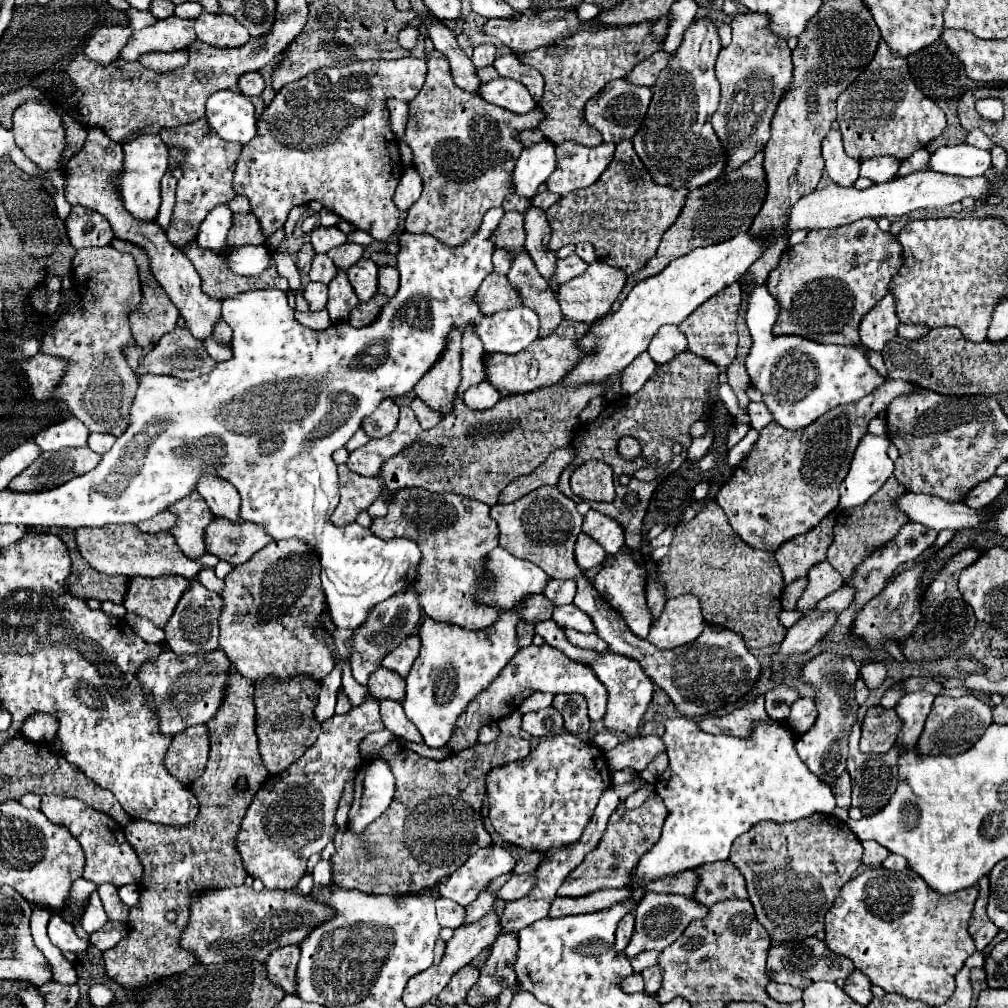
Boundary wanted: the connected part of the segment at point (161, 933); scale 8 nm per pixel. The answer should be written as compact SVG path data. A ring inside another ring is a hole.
M230 664L228 670L228 684L224 692L224 702L216 716L206 724L208 734L210 734L210 756L204 774L190 784L190 790L196 792L196 798L200 802L200 812L194 822L188 826L160 826L160 824L150 824L150 822L138 822L130 820L124 826L126 840L130 846L136 850L144 874L138 882L140 890L140 900L136 906L130 908L128 914L128 936L122 938L114 948L104 952L104 962L106 962L106 972L108 976L118 982L126 990L144 990L146 986L158 982L160 978L168 978L172 974L182 974L190 966L198 964L196 956L190 954L190 950L184 950L180 946L180 936L184 928L188 928L188 918L190 918L190 904L192 898L198 896L200 892L206 890L220 890L220 888L230 888L230 886L240 886L244 884L244 868L240 866L240 856L236 854L236 830L240 828L240 818L244 818L244 810L248 810L248 802L252 798L252 792L260 790L260 786L268 778L268 770L260 762L260 752L258 752L258 740L256 740L256 724L254 724L254 684L244 678L234 664ZM244 776L248 780L248 790L246 792L236 792L234 782ZM168 910L176 910L178 918L174 922L168 922L164 914Z

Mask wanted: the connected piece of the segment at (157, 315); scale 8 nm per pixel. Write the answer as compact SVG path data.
M118 238L112 240L112 246L114 246L118 252L128 252L128 254L132 254L134 260L136 260L136 264L138 264L144 302L140 304L140 310L136 310L136 312L130 316L130 326L132 326L134 338L138 340L138 346L152 346L154 342L158 342L158 340L162 338L162 334L170 332L170 330L176 326L176 320L178 320L180 314L178 314L178 310L174 308L174 304L170 302L170 298L164 294L164 290L158 286L156 278L152 278L152 272L150 272L150 266L148 266L148 258L146 258L144 250L140 250L138 246L132 246L130 242L118 240Z

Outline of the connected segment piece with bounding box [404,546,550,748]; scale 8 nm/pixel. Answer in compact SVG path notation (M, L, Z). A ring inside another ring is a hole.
M496 546L488 554L484 560L484 572L488 582L478 584L476 602L496 608L496 622L482 630L466 630L456 624L424 618L422 626L418 628L422 646L420 656L406 676L404 712L418 726L424 744L430 748L446 746L448 736L452 734L452 724L456 724L460 712L474 696L486 690L490 682L498 678L502 668L516 656L520 650L516 634L516 624L522 620L520 610L528 596L542 594L550 582L550 576L540 566L512 556L502 546Z

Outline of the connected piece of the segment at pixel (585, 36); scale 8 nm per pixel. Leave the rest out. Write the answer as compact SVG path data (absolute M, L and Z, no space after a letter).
M652 22L630 26L588 24L558 46L536 48L520 56L522 64L536 68L546 80L546 90L540 106L548 110L548 118L540 124L540 130L548 142L552 142L554 146L564 142L576 142L584 146L602 144L600 134L596 134L596 130L592 130L584 122L584 118L580 118L580 114L584 112L584 102L596 96L598 90L602 90L610 80L624 78L624 74L628 74L628 70L632 70L638 62L642 62L656 50L662 50L662 42L656 42L656 38L652 38L648 26L652 26Z

